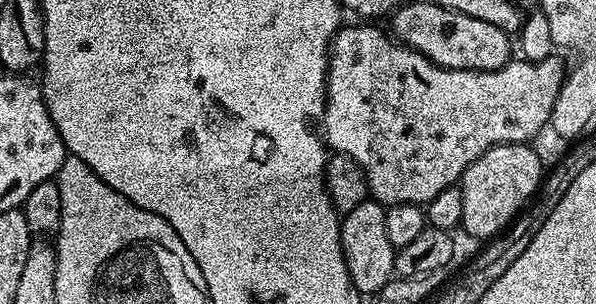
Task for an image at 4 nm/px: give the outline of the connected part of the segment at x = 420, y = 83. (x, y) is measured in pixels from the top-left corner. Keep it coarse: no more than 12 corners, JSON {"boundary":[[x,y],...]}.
{"boundary":[[388,30],[329,44],[328,150],[428,205],[555,109],[557,57],[435,65]]}

